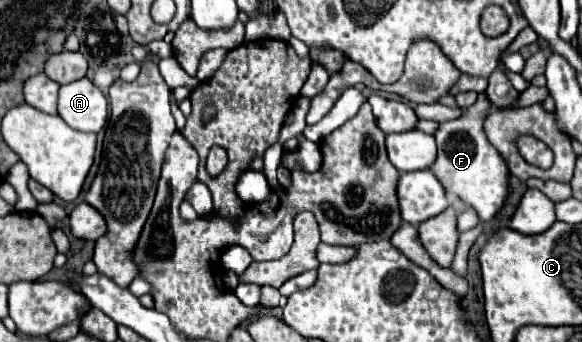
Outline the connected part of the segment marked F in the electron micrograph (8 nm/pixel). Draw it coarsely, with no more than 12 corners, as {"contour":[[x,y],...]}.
{"contour":[[487,93],[439,125],[431,167],[445,191],[493,221],[511,191],[483,123]]}

